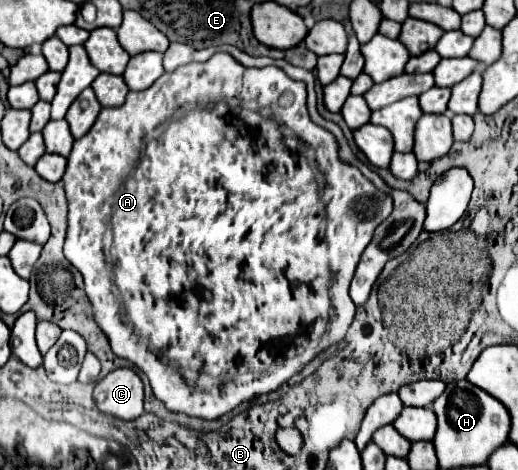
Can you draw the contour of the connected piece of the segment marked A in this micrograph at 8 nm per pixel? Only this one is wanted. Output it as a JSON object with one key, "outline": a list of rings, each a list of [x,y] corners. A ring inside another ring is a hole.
{"outline":[[[215,53],[209,61],[203,61],[203,63],[187,63],[175,69],[173,73],[163,73],[149,89],[129,91],[127,101],[121,107],[113,107],[113,109],[103,107],[99,111],[97,121],[87,131],[87,135],[83,135],[81,139],[73,143],[73,151],[67,157],[67,169],[61,179],[65,187],[67,203],[69,203],[69,227],[67,227],[63,253],[83,275],[89,301],[93,305],[93,317],[105,329],[109,345],[113,347],[115,355],[133,361],[147,375],[155,398],[161,401],[169,411],[205,419],[205,421],[219,419],[225,413],[233,411],[243,401],[251,401],[253,397],[277,391],[285,381],[289,381],[289,377],[297,375],[321,351],[325,351],[329,345],[345,337],[357,308],[349,299],[349,283],[363,251],[359,253],[359,243],[343,243],[343,235],[337,235],[339,231],[335,229],[327,231],[323,195],[329,195],[329,201],[335,201],[335,195],[331,189],[327,189],[327,183],[329,187],[333,187],[331,181],[341,181],[341,179],[347,179],[347,207],[355,207],[355,227],[359,227],[363,219],[367,219],[367,223],[383,223],[393,213],[391,195],[379,191],[369,179],[361,175],[361,171],[355,165],[349,165],[343,159],[339,159],[339,145],[337,145],[335,135],[311,121],[309,111],[307,111],[307,91],[305,91],[303,81],[291,79],[279,67],[263,67],[263,69],[243,67],[229,53]],[[233,97],[239,97],[243,101],[255,99],[259,105],[271,105],[273,117],[261,117],[261,111],[251,111],[251,109],[231,111],[231,105],[227,99],[233,99]],[[195,103],[203,103],[203,111],[185,111],[183,115],[171,119],[177,107],[195,105]],[[291,283],[295,287],[293,291],[289,291]]]}

